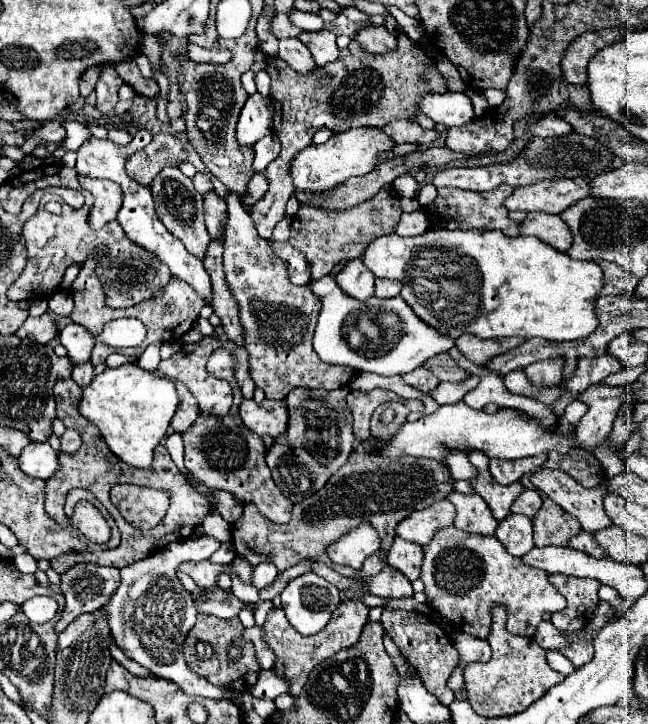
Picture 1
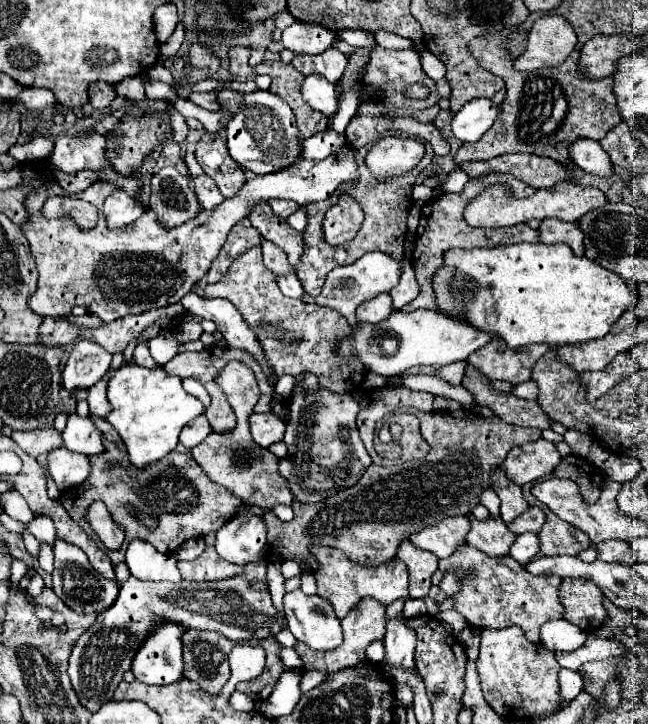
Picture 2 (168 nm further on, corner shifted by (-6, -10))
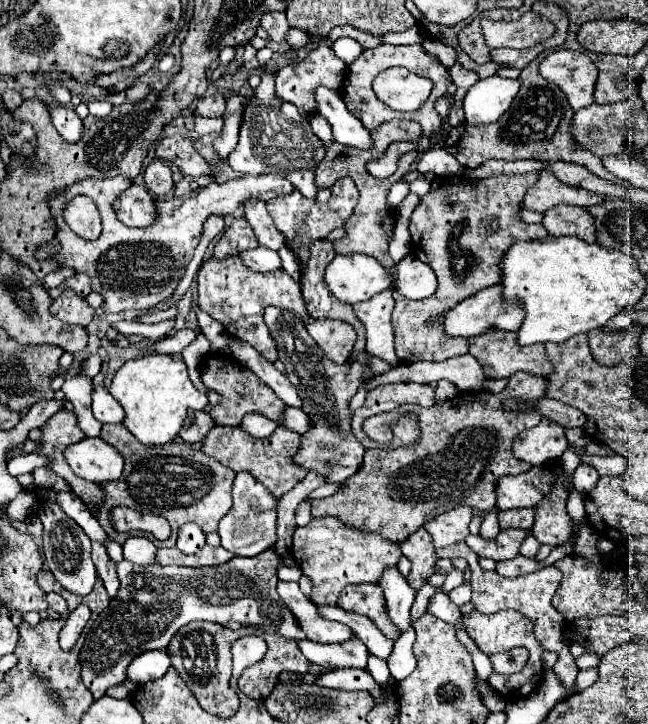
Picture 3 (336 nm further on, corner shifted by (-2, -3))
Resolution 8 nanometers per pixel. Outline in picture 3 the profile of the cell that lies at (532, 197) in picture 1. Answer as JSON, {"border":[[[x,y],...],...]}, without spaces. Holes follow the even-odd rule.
{"border":[[[542,171],[538,183],[526,191],[522,205],[530,211],[546,213],[554,205],[562,205],[562,203],[590,207],[590,205],[598,205],[602,201],[604,201],[604,195],[580,189],[580,187],[570,187],[570,185],[558,181],[554,173]]]}

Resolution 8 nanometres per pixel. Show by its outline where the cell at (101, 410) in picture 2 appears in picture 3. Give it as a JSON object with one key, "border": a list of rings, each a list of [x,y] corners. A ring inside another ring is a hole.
{"border":[[[98,387],[92,393],[92,413],[100,423],[122,423],[124,421],[124,409],[112,399],[112,395]]]}

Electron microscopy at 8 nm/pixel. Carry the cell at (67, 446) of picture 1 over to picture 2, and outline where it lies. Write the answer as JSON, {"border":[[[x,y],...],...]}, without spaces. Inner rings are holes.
{"border":[[[78,414],[68,416],[68,424],[62,432],[62,446],[78,454],[84,454],[84,456],[92,456],[104,450],[100,432],[92,424],[90,416],[80,418]]]}

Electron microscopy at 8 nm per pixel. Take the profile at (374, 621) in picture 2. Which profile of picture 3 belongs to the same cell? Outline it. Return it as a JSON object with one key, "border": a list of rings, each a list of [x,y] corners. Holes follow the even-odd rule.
{"border":[[[360,583],[344,587],[344,591],[338,597],[338,605],[346,611],[370,617],[376,623],[376,627],[394,641],[402,635],[386,613],[386,601],[378,583]]]}

